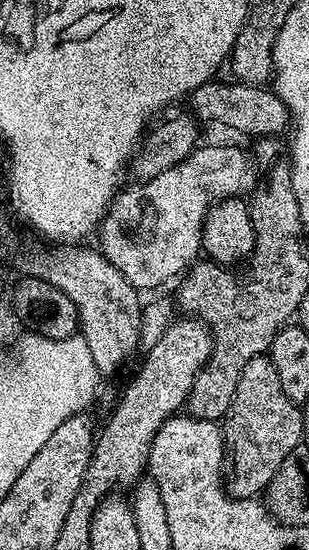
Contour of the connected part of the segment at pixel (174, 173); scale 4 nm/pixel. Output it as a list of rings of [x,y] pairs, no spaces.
[[[199,145],[186,159],[179,161],[179,165],[171,165],[171,169],[163,169],[163,173],[153,179],[138,182],[133,185],[137,187],[130,191],[120,190],[99,224],[101,254],[111,261],[111,265],[115,265],[115,269],[119,269],[119,273],[123,273],[123,277],[127,277],[127,281],[131,281],[133,287],[142,292],[161,287],[168,279],[176,280],[202,250],[201,230],[209,208],[222,199],[244,196],[254,186],[253,167],[249,164],[250,156],[246,155],[237,147],[217,147],[212,151],[205,145]]]

